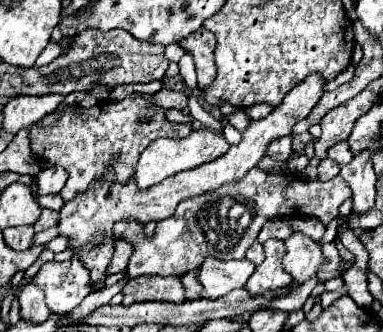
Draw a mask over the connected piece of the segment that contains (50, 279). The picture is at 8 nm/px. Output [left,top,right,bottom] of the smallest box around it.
[33,257,93,315]

